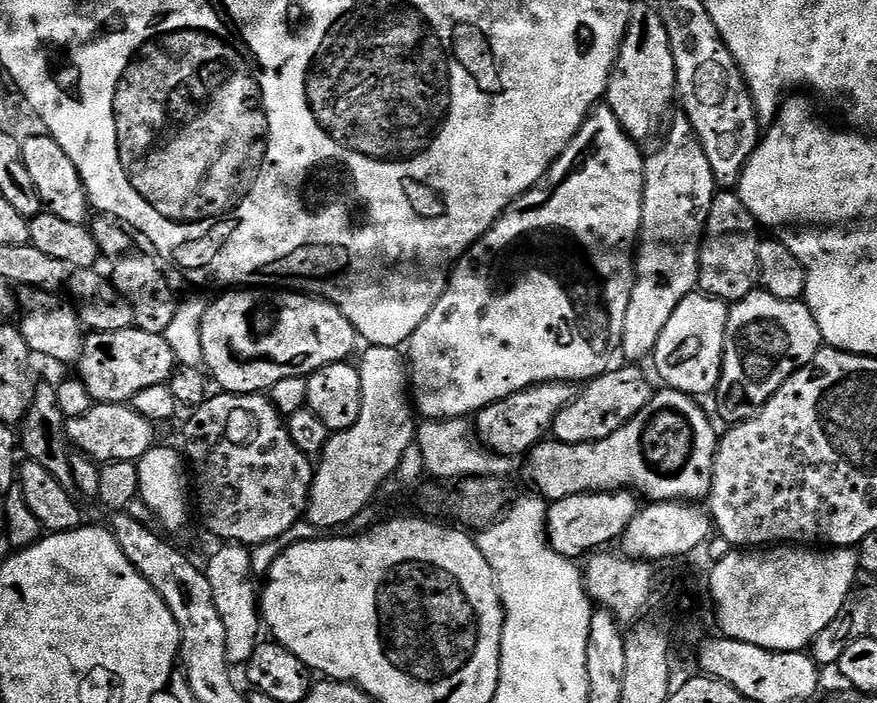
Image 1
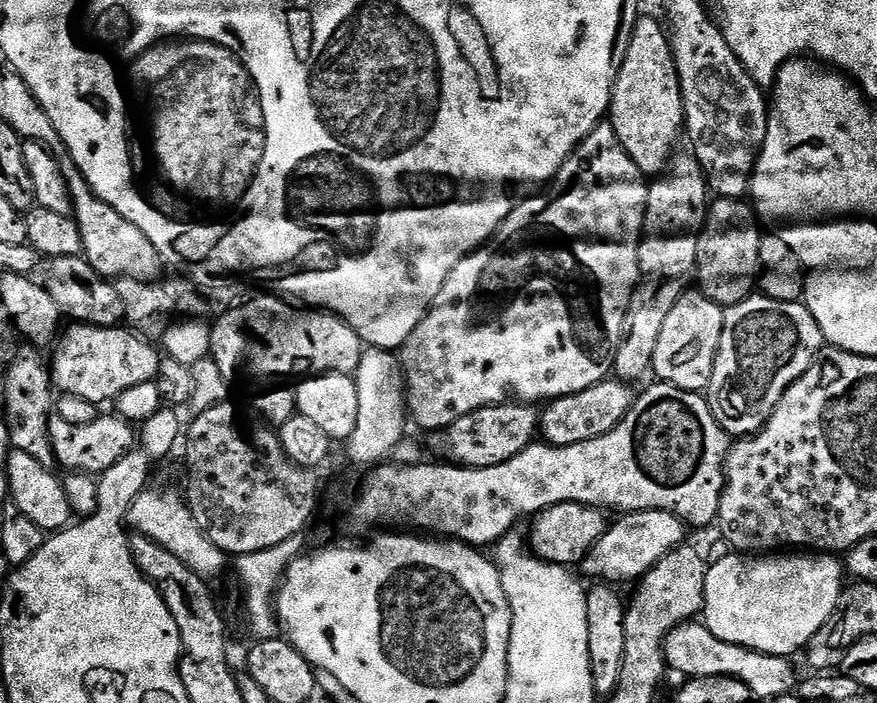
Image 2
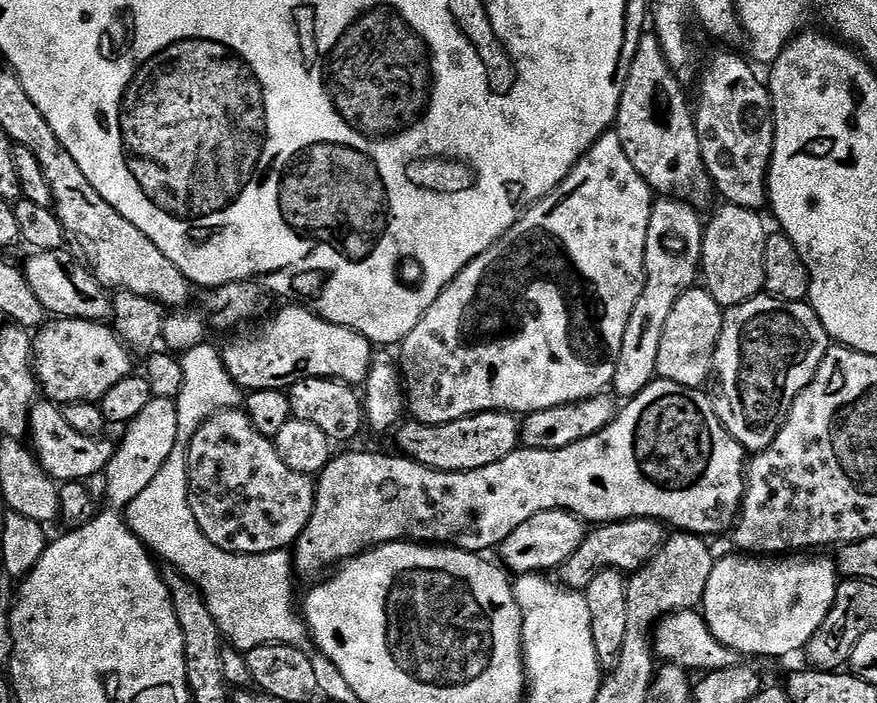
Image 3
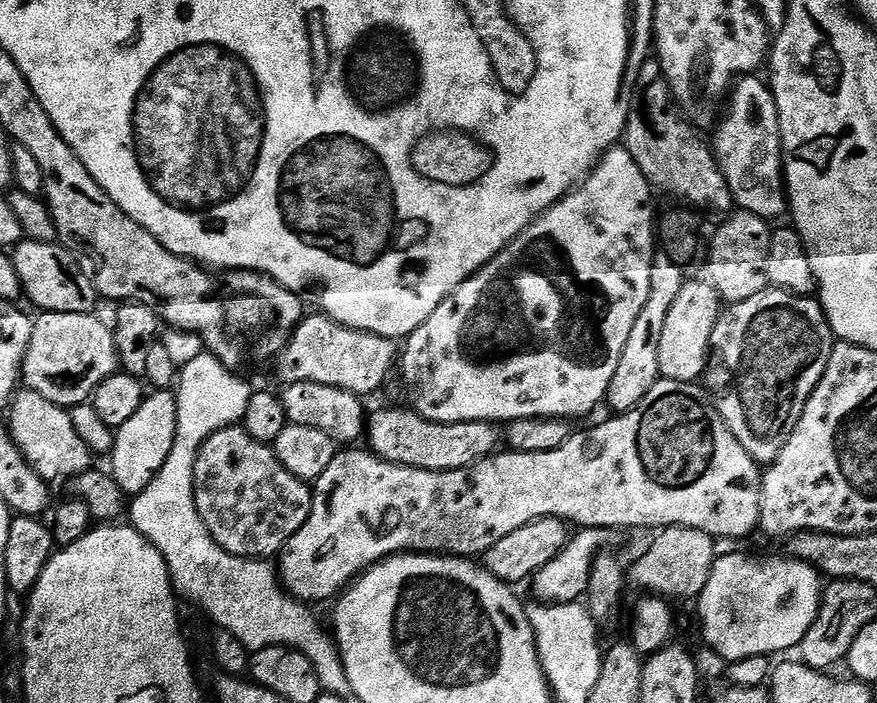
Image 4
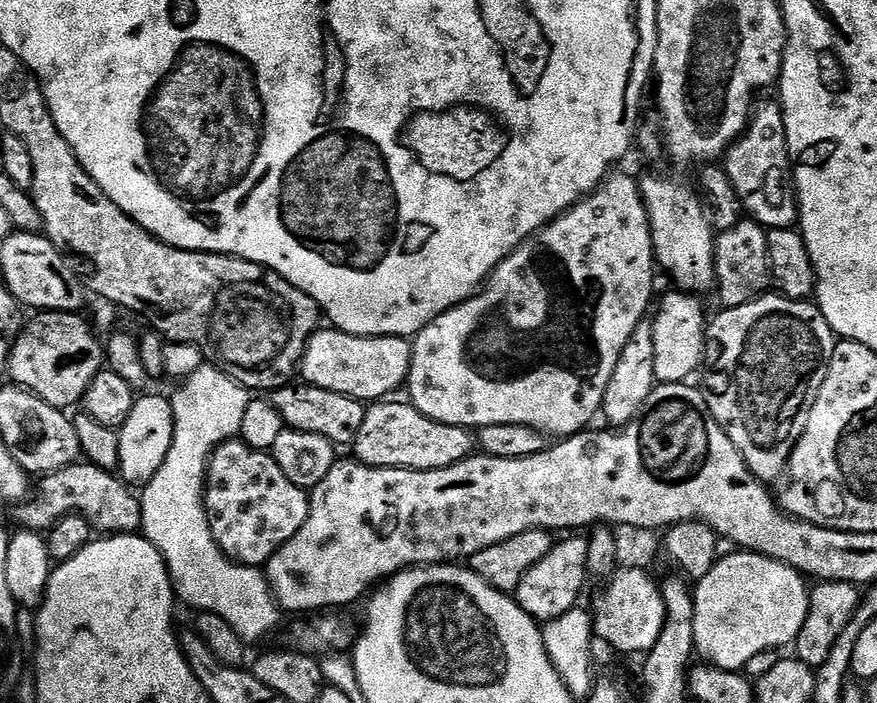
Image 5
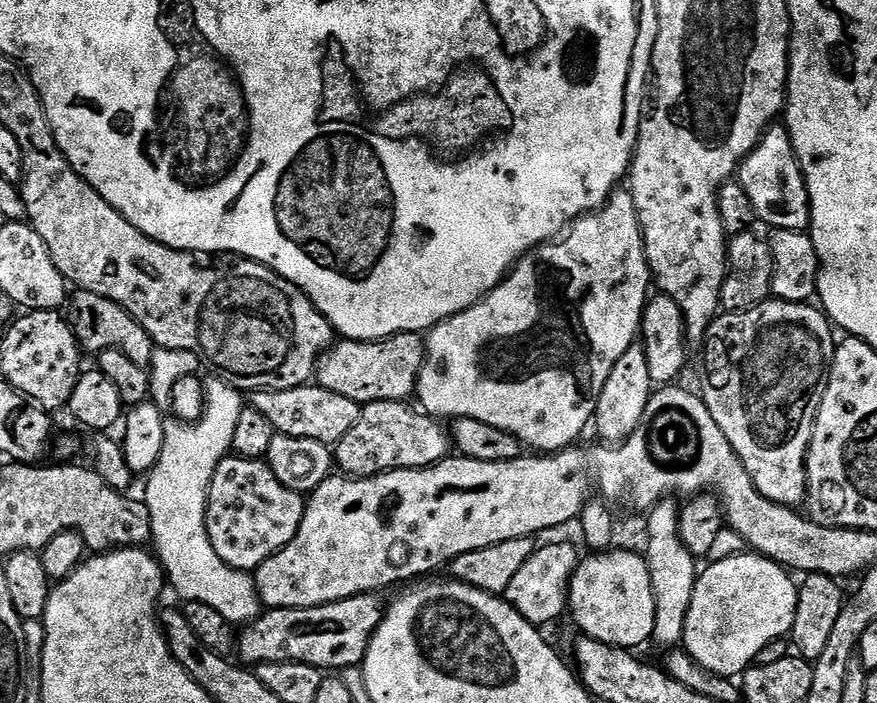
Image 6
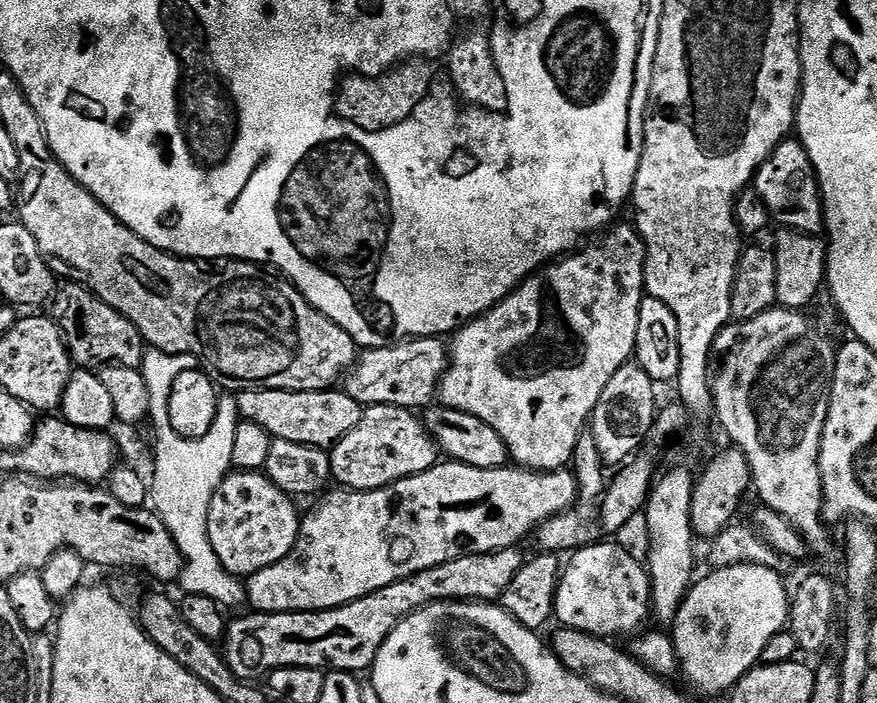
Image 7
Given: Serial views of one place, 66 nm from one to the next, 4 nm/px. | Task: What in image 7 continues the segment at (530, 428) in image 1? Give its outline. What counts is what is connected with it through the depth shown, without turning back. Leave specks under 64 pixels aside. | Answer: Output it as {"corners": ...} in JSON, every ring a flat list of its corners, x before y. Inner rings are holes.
{"corners":[[369,404,358,426,332,445,330,455,332,480,340,483,337,485,341,489,369,492,433,468,438,462,438,445,415,411,389,404]]}

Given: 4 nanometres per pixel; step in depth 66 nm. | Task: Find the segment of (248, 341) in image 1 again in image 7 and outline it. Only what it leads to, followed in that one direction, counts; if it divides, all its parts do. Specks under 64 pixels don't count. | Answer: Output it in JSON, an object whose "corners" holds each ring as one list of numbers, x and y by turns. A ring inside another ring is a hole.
{"corners":[[418,336,385,348,370,348,361,351,356,363,348,369,342,380,342,391,362,406,389,404,424,410,437,399,440,379,449,363,449,345,438,336]]}

